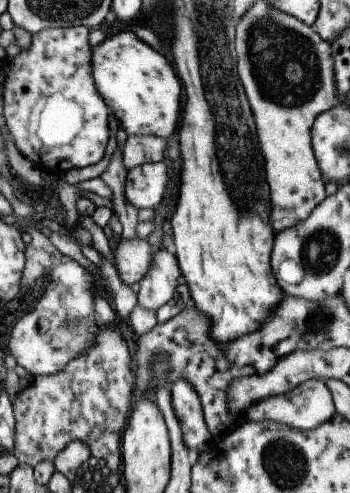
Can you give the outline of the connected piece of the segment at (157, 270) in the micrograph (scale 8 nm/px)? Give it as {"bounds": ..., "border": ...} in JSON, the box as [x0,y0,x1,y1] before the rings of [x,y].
{"bounds":[137,249,181,312],"border":[[[153,249],[150,267],[138,283],[137,305],[156,312],[174,297],[180,282],[181,272],[175,255],[170,255],[165,249]]]}

